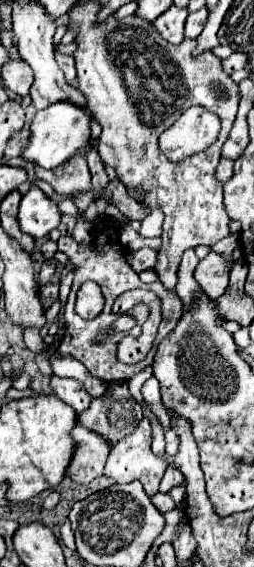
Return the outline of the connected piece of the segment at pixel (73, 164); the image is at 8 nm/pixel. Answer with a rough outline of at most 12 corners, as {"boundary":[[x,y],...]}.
{"boundary":[[73,156],[55,170],[35,168],[65,198],[91,190],[83,156]]}

